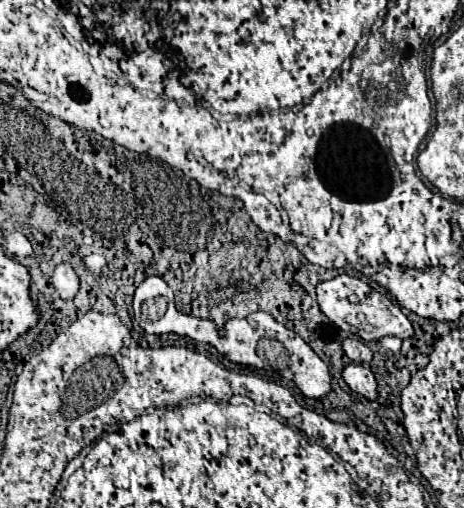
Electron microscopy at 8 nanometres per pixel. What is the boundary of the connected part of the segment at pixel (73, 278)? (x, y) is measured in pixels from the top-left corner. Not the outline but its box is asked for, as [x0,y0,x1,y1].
[51,263,79,299]

